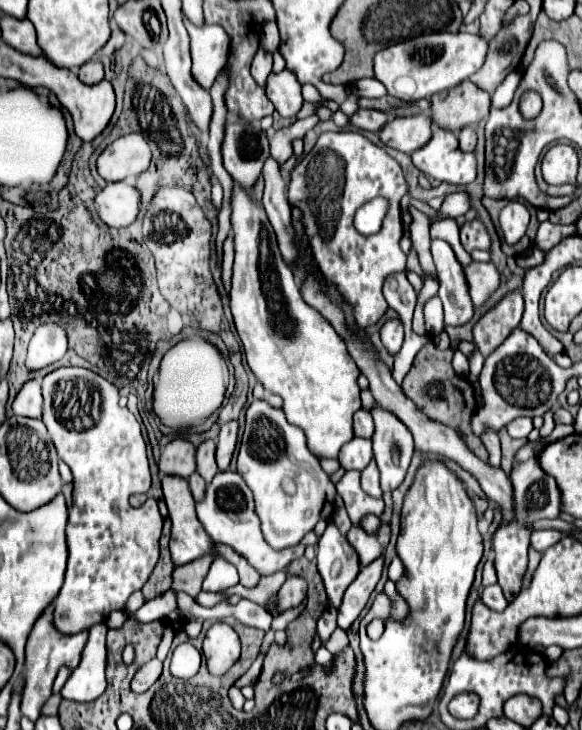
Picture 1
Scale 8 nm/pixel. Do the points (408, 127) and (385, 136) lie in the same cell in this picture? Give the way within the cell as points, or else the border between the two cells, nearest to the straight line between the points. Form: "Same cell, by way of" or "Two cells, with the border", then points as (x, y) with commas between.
Same cell, by way of (396, 133)

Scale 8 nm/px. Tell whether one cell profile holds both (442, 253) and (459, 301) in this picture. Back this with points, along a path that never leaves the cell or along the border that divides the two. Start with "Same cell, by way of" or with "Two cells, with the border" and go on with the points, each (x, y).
Same cell, by way of (454, 271)

